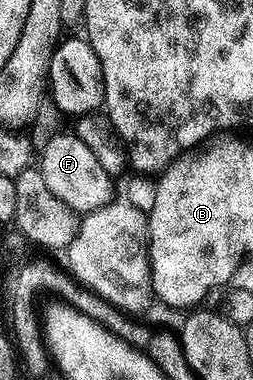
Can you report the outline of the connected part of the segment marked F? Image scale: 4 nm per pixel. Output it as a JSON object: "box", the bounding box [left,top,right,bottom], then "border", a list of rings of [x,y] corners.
{"box":[37,131,116,215],"border":[[[60,131],[56,137],[49,139],[49,143],[38,154],[37,167],[43,172],[49,191],[53,191],[53,195],[57,195],[57,199],[61,199],[61,203],[68,205],[74,213],[86,215],[97,211],[116,196],[115,185],[111,182],[114,181],[112,174],[107,173],[101,163],[97,163],[97,155],[93,155],[93,151],[89,151],[89,147],[85,147],[85,143],[81,143],[74,132]]]}

